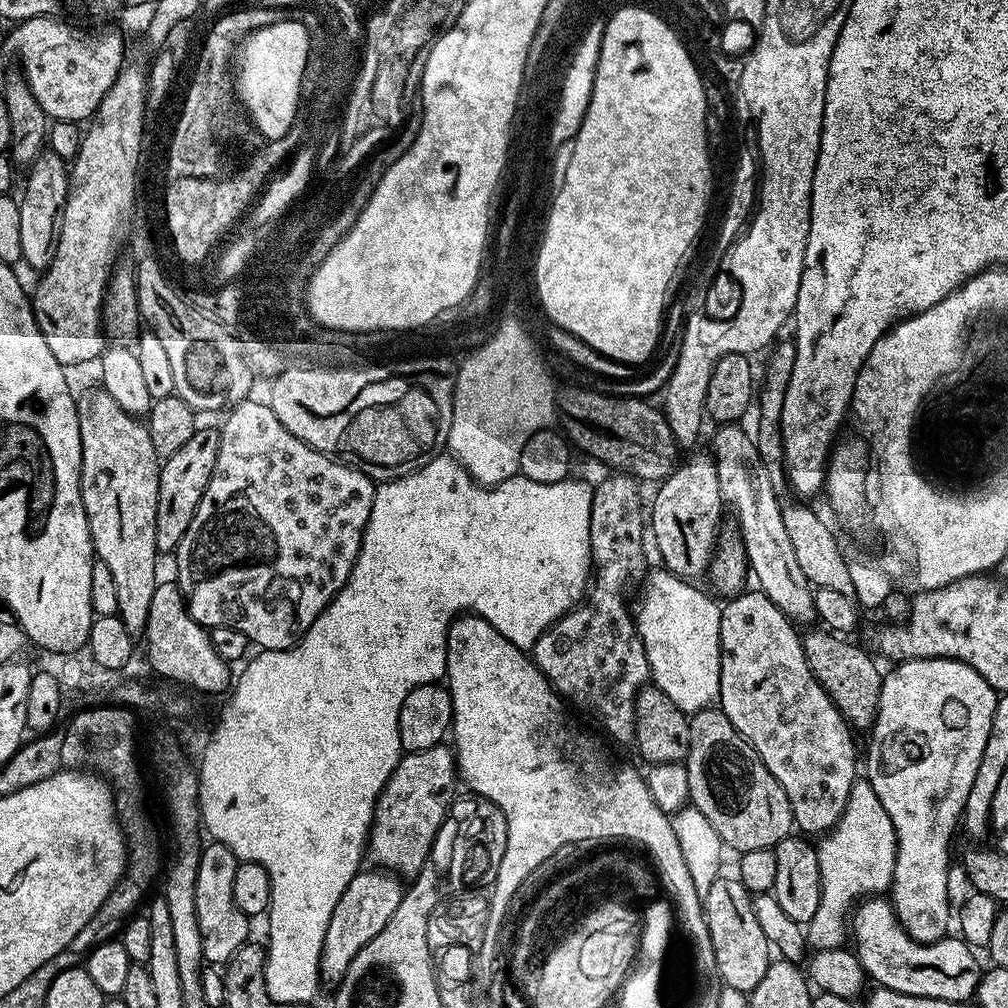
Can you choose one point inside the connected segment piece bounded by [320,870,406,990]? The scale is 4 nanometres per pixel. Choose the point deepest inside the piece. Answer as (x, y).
(366, 905)

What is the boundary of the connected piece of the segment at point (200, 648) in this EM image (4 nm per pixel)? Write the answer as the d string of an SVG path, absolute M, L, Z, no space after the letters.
M175 582L157 583L150 602L150 618L146 618L142 643L148 647L148 664L157 677L174 680L185 689L196 692L224 692L230 688L229 661L218 658L209 629L204 628L188 612L180 585Z

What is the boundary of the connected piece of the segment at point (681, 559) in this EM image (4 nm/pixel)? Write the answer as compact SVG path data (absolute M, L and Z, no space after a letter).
M711 455L692 456L688 461L677 463L668 477L659 482L655 489L656 497L650 504L650 536L656 539L656 552L660 555L659 562L665 569L683 580L695 581L695 576L703 577L708 565L712 563L712 553L718 547L716 527L720 524L720 511L725 511L726 505L720 494L718 470L715 459Z

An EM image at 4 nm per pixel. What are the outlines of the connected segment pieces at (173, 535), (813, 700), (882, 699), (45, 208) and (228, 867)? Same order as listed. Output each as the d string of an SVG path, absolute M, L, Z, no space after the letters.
M197 427L190 442L186 442L182 450L178 450L161 463L158 482L158 514L156 515L157 553L175 553L186 530L190 530L190 522L194 522L194 510L198 510L198 502L202 502L202 494L206 494L206 486L214 474L214 462L218 462L219 441L219 427Z
M759 590L741 591L739 594L731 597L721 607L721 672L719 674L720 694L718 699L718 707L720 711L726 714L726 718L730 718L730 722L734 726L734 730L738 730L738 734L742 739L747 740L748 745L762 758L762 762L766 766L766 770L770 770L770 774L774 774L774 778L782 786L782 790L786 790L788 801L792 807L792 819L795 827L801 833L804 832L820 832L827 833L840 823L840 817L844 815L848 806L848 795L854 791L852 784L856 780L856 744L852 741L853 729L845 720L842 713L836 708L834 701L828 696L826 690L820 685L815 676L813 676L810 666L807 665L806 654L803 653L803 642L801 633L796 633L792 629L793 621L782 614L782 610L778 610L778 606L774 606L774 602L770 602L770 598L766 598L766 594Z
M922 658L921 660L905 660L897 663L893 668L896 669L890 674L888 672L881 682L876 720L870 727L872 737L868 740L868 784L872 787L871 795L878 802L882 802L896 831L896 865L892 875L890 903L896 909L897 920L911 934L913 940L919 944L932 944L936 940L943 940L950 932L948 928L948 843L952 840L952 831L957 831L961 823L967 795L970 794L987 739L990 738L991 722L995 714L998 693L996 689L989 686L986 678L982 678L982 674L978 674L978 670L974 670L961 660Z
M50 150L41 152L38 159L27 169L28 178L24 182L24 193L19 193L22 254L21 261L32 268L43 270L54 262L58 250L60 215L68 206L69 165L58 154Z
M208 842L200 849L198 862L198 882L196 883L196 909L198 926L202 930L202 950L209 965L224 966L249 943L249 917L238 910L234 902L234 874L237 859L225 844Z

